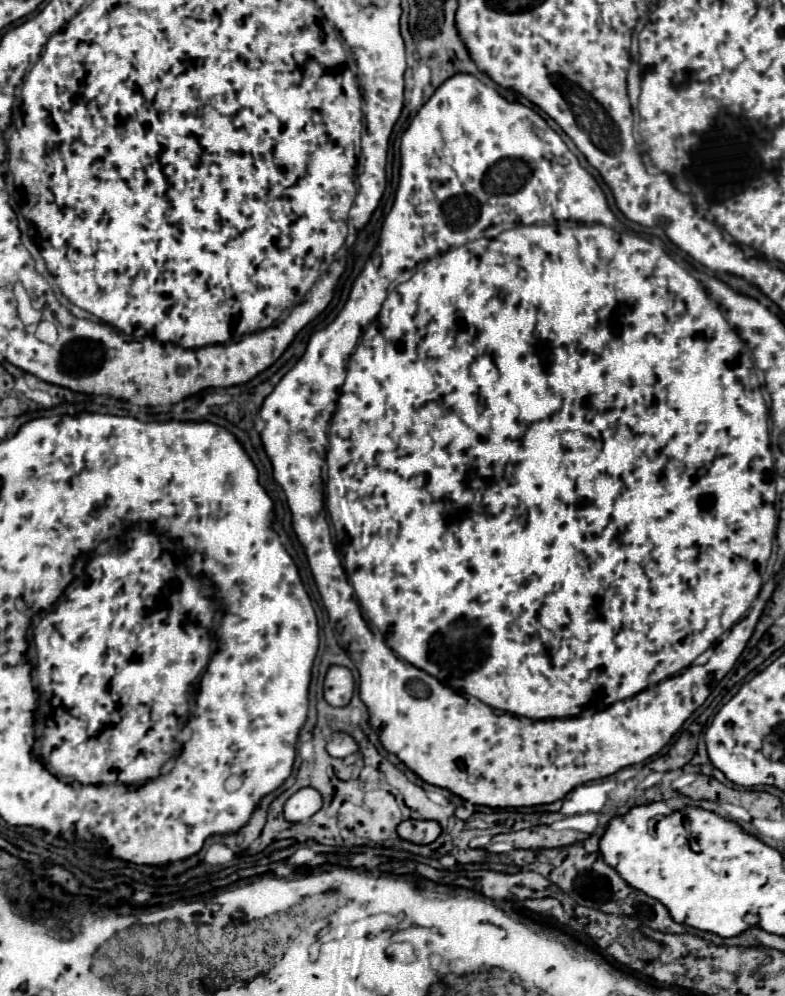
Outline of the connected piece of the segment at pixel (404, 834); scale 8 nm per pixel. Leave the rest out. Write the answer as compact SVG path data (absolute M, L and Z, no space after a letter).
M409 819L397 828L399 836L415 844L431 844L441 834L441 824L435 820Z

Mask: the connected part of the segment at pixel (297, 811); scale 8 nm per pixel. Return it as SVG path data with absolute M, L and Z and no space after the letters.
M301 788L285 804L285 818L289 822L303 822L321 808L321 796L313 788Z

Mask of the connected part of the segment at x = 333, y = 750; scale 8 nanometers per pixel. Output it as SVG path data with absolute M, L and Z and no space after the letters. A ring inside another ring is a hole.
M333 732L331 740L327 742L327 752L331 756L349 756L355 750L357 750L355 740L345 732Z

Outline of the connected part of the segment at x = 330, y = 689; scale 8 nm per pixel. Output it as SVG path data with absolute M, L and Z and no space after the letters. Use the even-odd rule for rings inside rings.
M329 666L325 674L323 694L331 706L347 706L353 696L353 674L345 666Z

